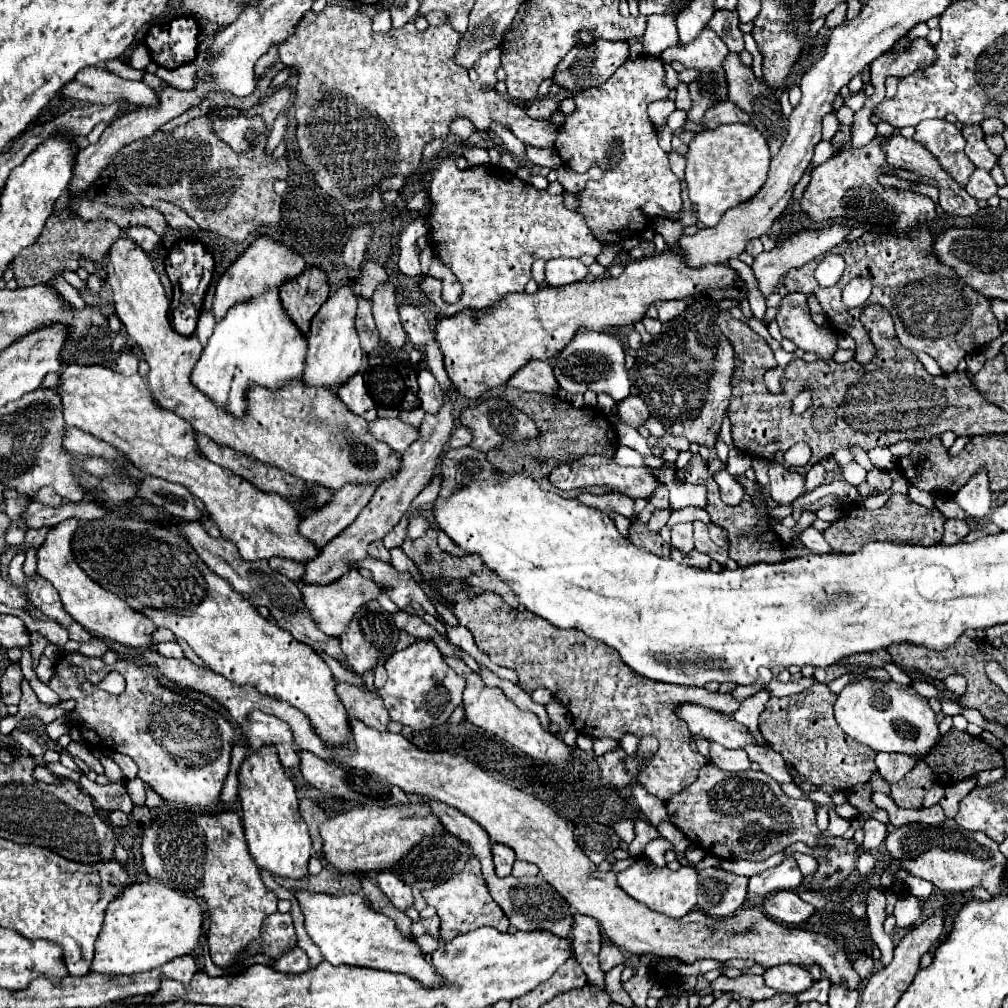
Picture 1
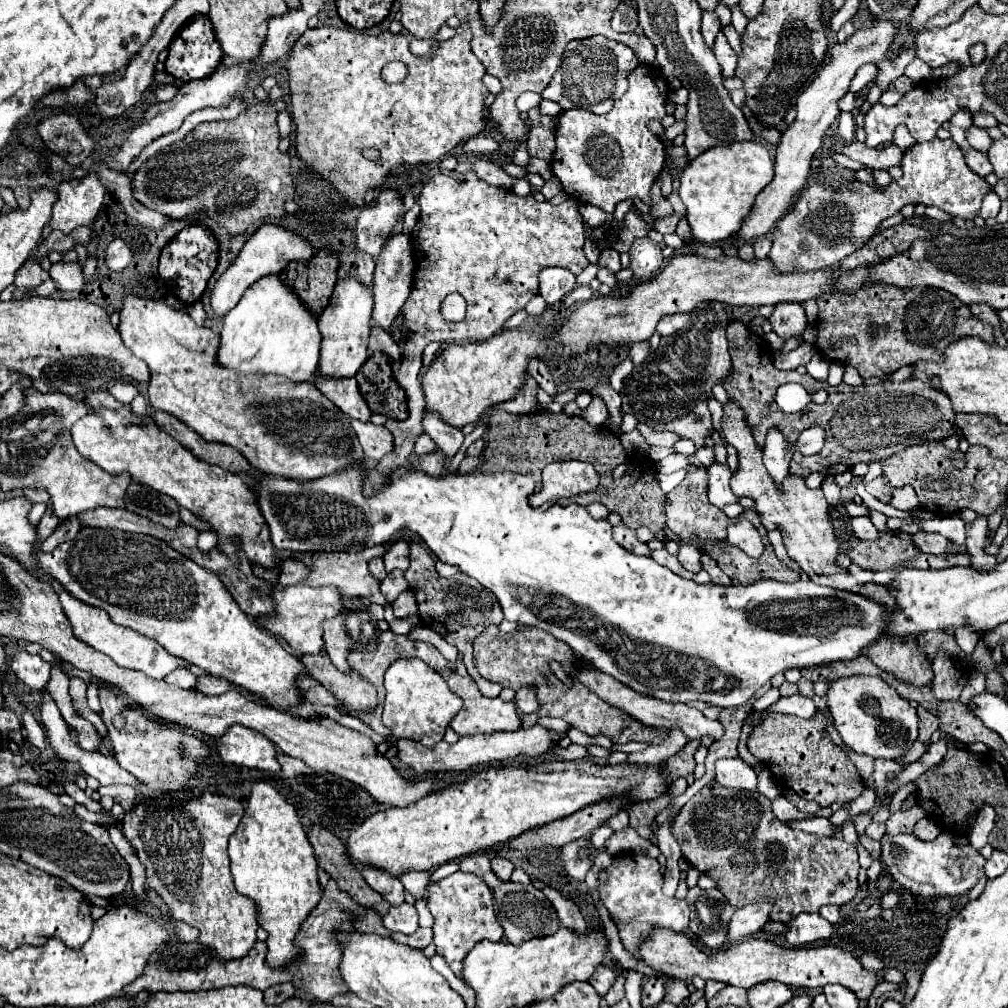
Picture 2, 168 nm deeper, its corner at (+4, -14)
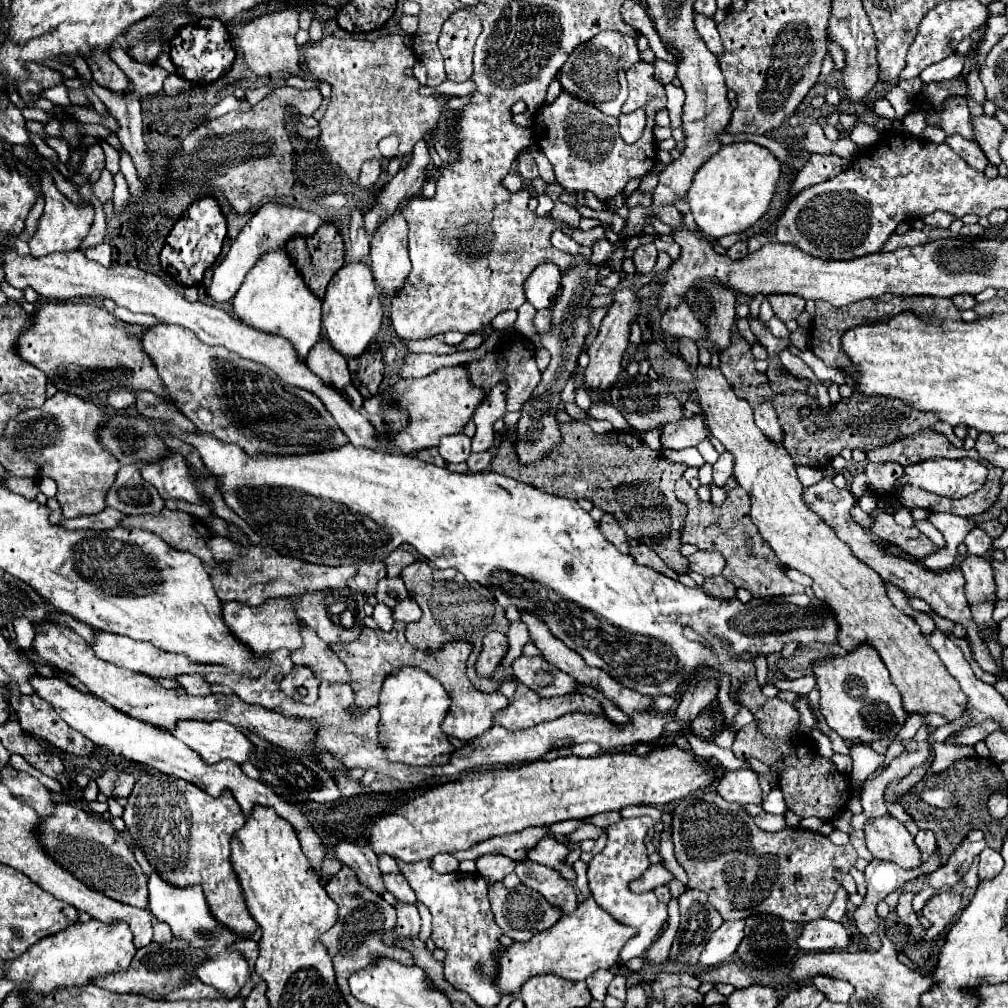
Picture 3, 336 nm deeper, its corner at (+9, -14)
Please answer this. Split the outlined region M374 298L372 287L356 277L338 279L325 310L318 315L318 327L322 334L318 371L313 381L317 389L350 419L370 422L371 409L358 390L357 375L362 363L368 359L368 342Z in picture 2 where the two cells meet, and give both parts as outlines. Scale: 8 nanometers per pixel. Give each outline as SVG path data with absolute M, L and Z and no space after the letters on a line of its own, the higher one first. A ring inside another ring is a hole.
M356 277L338 279L325 310L318 315L318 327L322 334L319 374L334 378L351 378L357 375L362 363L368 359L368 342L374 298L372 287Z
M317 371L313 381L317 389L321 390L321 393L350 419L370 422L372 412L367 401L362 397L361 391L358 390L356 378L334 378L321 375Z

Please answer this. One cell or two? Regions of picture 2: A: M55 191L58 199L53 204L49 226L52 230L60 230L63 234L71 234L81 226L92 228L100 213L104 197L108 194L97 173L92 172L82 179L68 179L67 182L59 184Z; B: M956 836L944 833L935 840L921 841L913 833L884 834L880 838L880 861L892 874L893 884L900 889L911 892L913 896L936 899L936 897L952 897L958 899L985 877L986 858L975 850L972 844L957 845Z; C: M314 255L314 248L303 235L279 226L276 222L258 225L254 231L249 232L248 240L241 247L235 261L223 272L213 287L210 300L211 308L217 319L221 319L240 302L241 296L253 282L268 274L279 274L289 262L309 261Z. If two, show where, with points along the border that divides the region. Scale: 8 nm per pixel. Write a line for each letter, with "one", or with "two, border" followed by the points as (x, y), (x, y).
A: one
B: one
C: one

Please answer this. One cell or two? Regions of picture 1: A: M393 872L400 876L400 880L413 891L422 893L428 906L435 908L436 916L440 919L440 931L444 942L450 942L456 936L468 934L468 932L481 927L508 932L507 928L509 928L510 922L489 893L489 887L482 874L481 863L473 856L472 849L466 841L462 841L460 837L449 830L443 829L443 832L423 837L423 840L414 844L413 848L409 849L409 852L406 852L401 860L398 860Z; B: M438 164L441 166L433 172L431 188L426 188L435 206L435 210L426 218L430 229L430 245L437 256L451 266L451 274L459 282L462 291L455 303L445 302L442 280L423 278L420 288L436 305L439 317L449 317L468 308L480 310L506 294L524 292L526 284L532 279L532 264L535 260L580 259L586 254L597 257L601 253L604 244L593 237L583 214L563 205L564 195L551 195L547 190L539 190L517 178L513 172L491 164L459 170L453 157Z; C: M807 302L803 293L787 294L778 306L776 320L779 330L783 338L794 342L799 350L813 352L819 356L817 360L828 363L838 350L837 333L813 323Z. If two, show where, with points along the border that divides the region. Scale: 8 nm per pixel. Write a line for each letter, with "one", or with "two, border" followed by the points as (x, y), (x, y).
A: two, border (474, 857), (466, 863), (461, 871), (453, 874), (443, 882), (427, 888), (422, 893)
B: one
C: one

